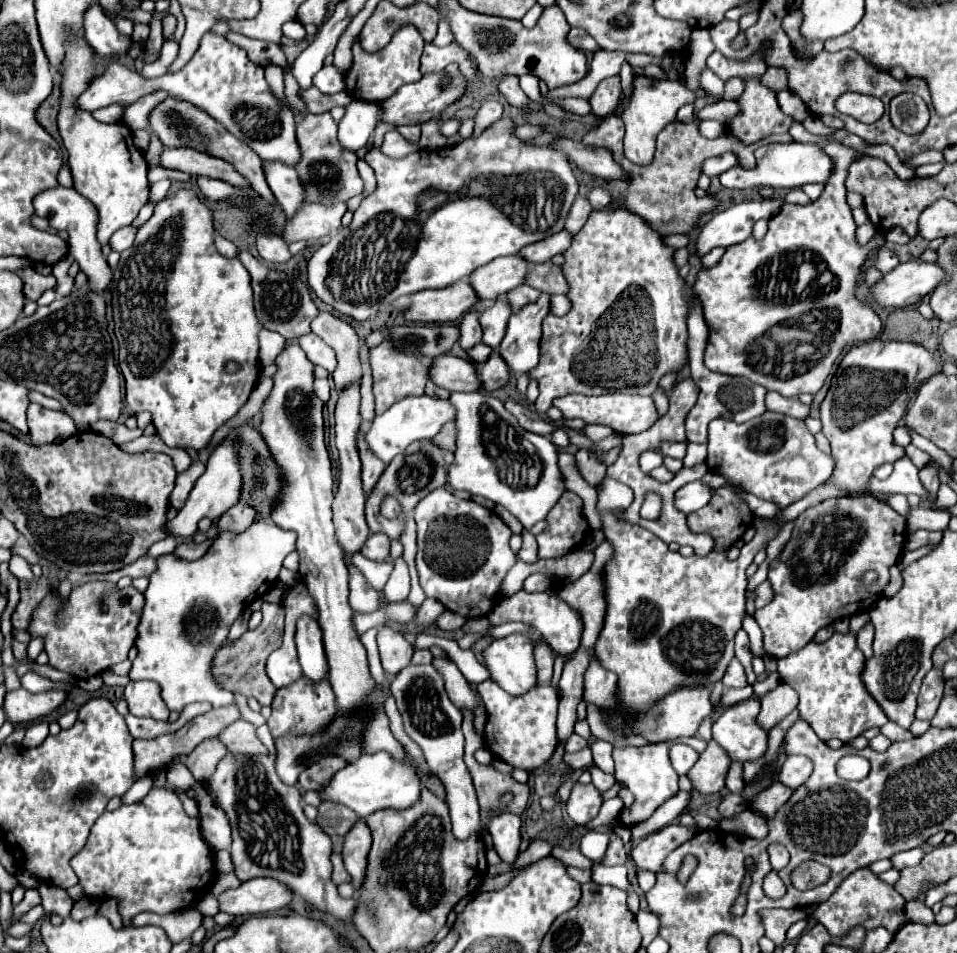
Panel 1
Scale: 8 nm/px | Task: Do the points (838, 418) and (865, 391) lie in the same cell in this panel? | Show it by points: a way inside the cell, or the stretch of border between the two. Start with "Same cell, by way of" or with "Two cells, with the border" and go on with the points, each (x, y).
Same cell, by way of (850, 402)

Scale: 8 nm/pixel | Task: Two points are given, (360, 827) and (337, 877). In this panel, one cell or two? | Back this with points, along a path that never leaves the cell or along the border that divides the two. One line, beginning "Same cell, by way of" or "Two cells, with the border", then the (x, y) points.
Two cells, with the border (341, 854), (345, 869), (347, 869), (347, 871), (351, 874), (351, 883)

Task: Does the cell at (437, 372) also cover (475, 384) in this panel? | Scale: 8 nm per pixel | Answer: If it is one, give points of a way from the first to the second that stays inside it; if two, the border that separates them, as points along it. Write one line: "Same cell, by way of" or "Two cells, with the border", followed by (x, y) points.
Same cell, by way of (457, 376)

